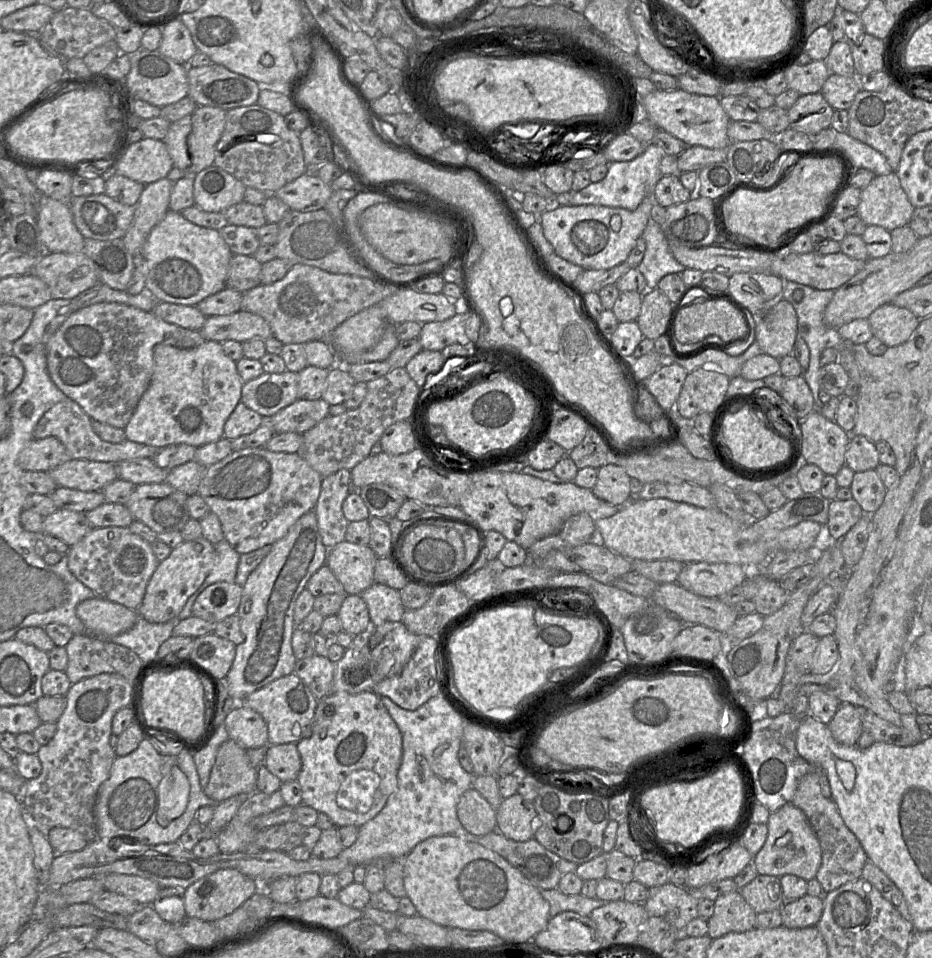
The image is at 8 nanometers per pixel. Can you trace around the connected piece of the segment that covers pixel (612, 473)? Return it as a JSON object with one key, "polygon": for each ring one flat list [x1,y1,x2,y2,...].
{"polygon":[[611,460,598,469,598,478,592,488,593,494,610,504,627,504,631,499,631,477]]}

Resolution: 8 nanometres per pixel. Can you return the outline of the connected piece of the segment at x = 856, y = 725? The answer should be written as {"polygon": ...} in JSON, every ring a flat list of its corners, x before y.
{"polygon":[[840,703,834,717,827,724,836,742,844,746,856,745,863,733,859,707]]}

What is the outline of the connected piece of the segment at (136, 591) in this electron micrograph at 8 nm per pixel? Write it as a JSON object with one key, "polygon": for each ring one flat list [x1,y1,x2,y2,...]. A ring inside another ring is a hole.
{"polygon":[[128,527,93,528,79,542,69,547,68,568,85,586,93,590,97,597,116,602,137,611,145,595,147,584,159,565,151,544,132,533]]}

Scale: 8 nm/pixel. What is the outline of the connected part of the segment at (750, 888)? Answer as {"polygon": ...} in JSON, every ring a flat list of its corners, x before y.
{"polygon":[[758,874,739,891,757,914,780,910,785,903,780,877]]}

